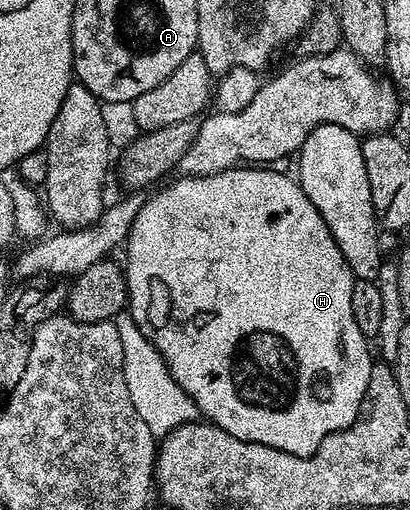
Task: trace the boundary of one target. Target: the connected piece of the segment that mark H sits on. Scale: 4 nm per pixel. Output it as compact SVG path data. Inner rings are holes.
M236 167L226 173L212 173L209 177L193 175L187 181L177 182L168 193L160 195L159 202L148 213L134 220L125 250L135 261L159 261L151 277L155 290L151 293L147 317L155 329L171 325L171 342L167 345L166 357L169 369L175 372L177 380L183 381L184 387L188 389L186 392L198 402L201 409L203 404L204 411L212 417L208 418L218 428L242 441L261 443L306 457L318 451L326 436L355 424L362 399L373 384L373 360L371 349L367 346L368 338L353 319L353 287L357 278L351 272L351 266L347 264L331 229L323 222L319 208L309 200L302 184L294 176L286 177L271 169L274 168Z

